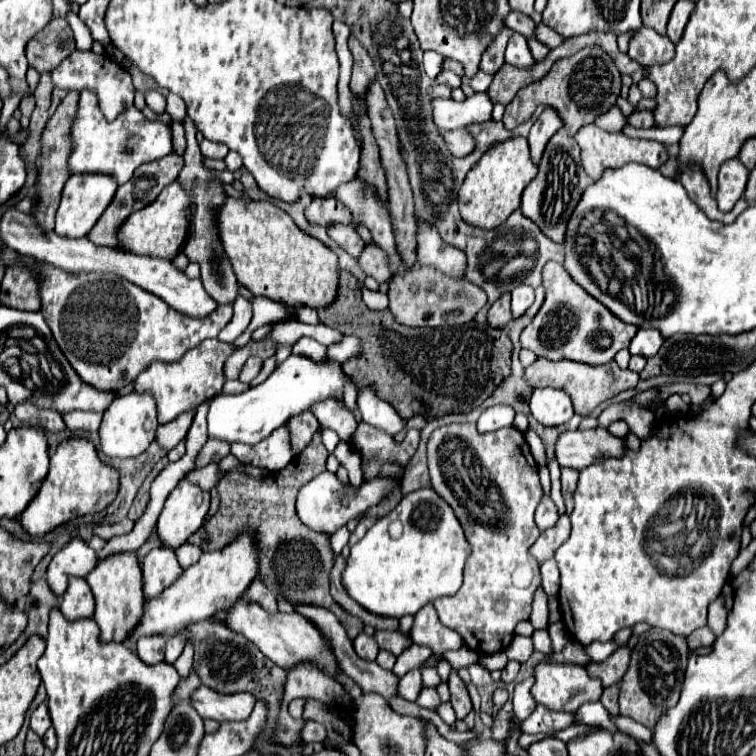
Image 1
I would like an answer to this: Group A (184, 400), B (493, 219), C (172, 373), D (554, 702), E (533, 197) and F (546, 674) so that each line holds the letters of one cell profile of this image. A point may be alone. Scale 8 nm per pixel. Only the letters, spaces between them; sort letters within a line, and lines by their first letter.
A C
B
D F
E

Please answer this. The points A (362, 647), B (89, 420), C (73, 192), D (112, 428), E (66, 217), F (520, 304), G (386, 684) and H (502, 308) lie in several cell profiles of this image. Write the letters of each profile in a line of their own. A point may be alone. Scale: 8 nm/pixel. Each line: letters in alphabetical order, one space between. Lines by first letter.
A
B
C E
D
F
G
H

